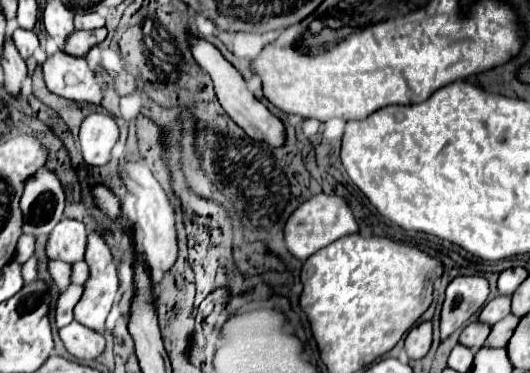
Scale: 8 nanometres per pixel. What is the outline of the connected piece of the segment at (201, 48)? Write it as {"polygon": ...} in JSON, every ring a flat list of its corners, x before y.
{"polygon":[[185,33,187,35,187,41,189,41,189,47,191,47,191,53,193,53,193,59,197,61,197,65,211,77,213,81,213,87,215,87,215,95,221,103,221,107,225,109,225,113,247,133,251,135,255,141,265,141,273,147,279,147,283,145,283,123,269,113,269,109,265,105,261,105,261,101,257,101,253,97,253,93,247,89,245,85,245,79,241,77,241,73,221,55,221,51,217,47,213,47,209,41,201,41,199,37,191,35,191,33]]}

